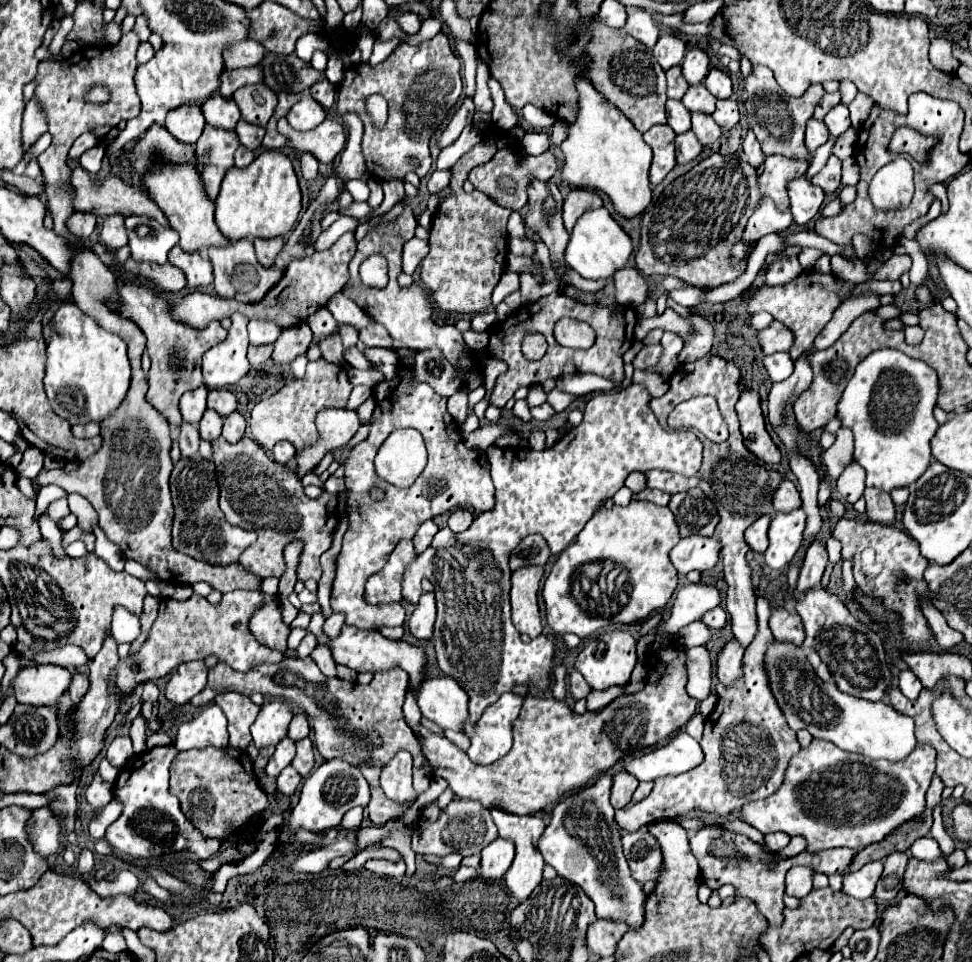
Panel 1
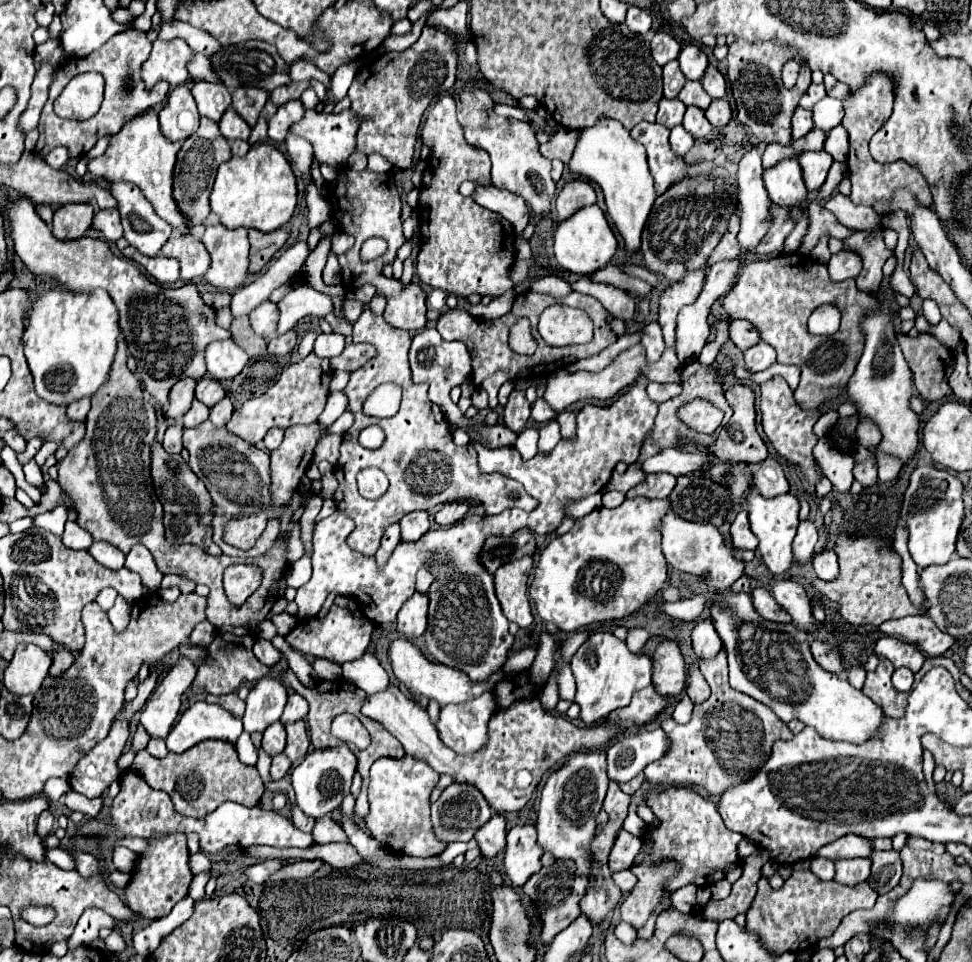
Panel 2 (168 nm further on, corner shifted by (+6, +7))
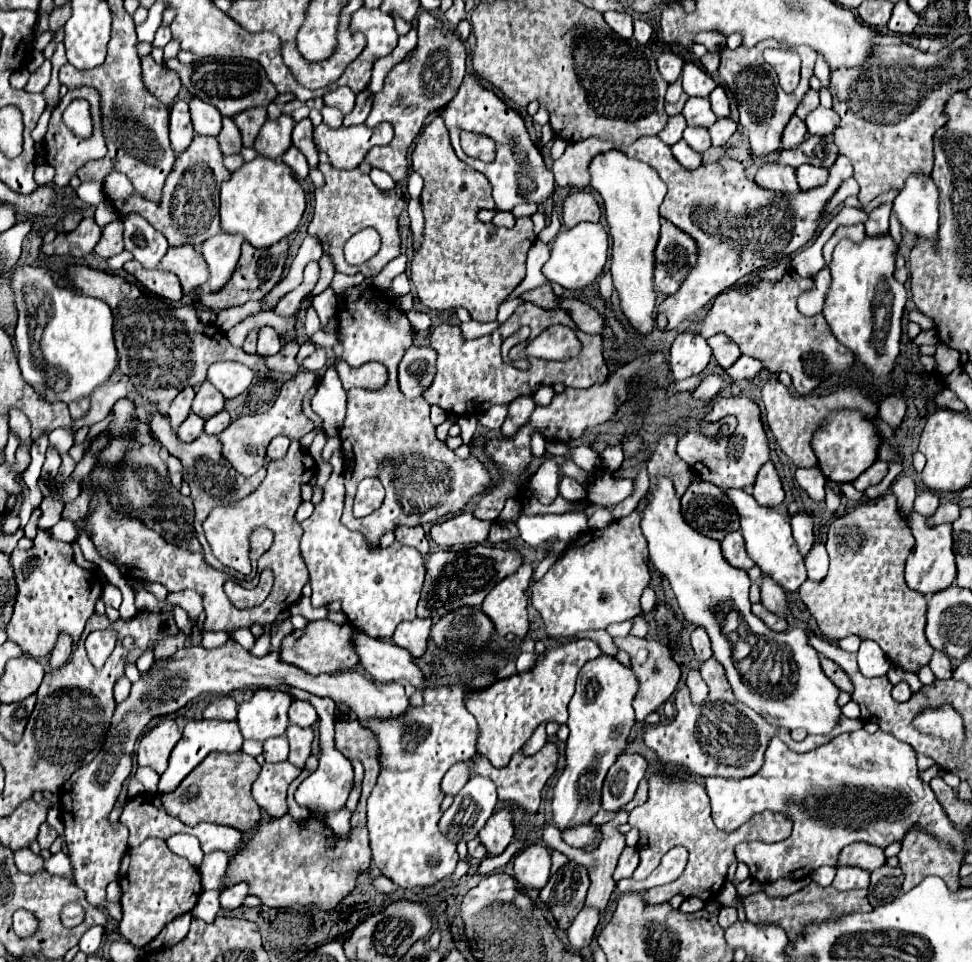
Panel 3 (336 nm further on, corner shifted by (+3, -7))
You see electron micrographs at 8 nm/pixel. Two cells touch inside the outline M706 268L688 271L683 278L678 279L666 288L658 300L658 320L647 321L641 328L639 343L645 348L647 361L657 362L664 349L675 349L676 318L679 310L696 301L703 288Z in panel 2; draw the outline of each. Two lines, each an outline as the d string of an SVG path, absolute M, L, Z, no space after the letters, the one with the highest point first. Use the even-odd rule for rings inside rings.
M706 268L688 271L683 278L678 279L666 288L658 300L657 322L662 329L664 343L667 347L675 349L676 318L679 310L696 301L703 288Z
M647 321L643 323L640 333L641 338L639 343L645 348L647 361L657 362L660 355L664 353L664 349L667 348L660 324L657 321Z

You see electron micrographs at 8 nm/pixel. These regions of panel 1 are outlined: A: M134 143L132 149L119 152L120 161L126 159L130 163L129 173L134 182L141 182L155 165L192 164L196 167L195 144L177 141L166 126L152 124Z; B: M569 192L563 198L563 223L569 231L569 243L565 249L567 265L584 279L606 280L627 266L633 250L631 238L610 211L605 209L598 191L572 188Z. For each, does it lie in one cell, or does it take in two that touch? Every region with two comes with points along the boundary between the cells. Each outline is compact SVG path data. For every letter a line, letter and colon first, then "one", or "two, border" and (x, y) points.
A: one
B: two, border (602, 206), (591, 208), (585, 212), (570, 232)

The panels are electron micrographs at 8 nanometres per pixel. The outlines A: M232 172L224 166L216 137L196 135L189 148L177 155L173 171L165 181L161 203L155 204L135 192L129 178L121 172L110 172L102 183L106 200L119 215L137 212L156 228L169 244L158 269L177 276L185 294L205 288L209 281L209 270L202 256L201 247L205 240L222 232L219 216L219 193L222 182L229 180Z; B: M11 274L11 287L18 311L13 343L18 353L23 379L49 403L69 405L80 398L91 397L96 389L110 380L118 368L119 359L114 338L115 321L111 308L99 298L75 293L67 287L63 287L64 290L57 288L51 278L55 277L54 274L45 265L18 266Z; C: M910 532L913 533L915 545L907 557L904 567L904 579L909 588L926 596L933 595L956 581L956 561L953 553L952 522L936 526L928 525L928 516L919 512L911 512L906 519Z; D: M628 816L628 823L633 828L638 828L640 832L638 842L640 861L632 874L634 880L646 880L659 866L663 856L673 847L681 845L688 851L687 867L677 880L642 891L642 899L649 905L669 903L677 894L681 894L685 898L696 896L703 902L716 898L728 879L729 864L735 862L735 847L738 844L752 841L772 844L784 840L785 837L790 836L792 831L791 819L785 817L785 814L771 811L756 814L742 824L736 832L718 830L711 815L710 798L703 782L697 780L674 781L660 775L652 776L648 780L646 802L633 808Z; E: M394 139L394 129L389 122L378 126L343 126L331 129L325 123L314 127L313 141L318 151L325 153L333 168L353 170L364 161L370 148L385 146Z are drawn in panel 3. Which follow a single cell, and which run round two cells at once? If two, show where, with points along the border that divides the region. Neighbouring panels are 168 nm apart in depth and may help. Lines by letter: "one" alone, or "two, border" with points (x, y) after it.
A: two, border (170, 247), (190, 243), (200, 249)
B: one
C: one
D: one
E: one

